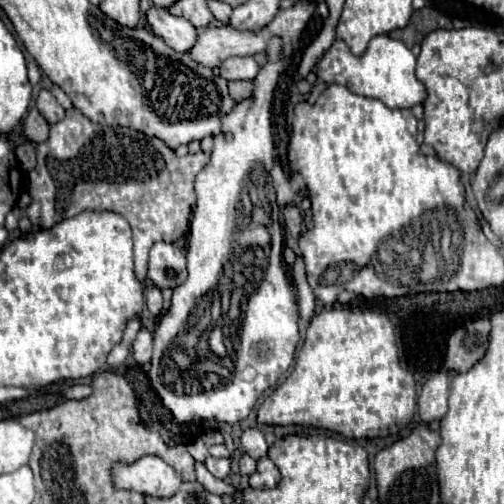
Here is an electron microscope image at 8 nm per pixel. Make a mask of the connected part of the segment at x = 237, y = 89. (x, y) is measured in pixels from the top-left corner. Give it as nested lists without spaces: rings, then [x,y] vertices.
[[[230,81],[228,91],[234,101],[242,101],[252,95],[252,83],[250,81]]]

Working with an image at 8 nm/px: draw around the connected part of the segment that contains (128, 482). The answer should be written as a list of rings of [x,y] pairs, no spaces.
[[[146,455],[132,465],[114,465],[114,483],[120,489],[132,489],[136,493],[148,493],[152,497],[170,497],[180,487],[176,471],[160,457]]]

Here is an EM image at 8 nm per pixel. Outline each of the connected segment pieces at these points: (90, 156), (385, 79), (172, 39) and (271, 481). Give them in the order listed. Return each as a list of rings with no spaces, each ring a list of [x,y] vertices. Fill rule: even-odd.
[[[78,109],[66,111],[66,117],[50,127],[50,133],[64,133],[64,135],[52,135],[52,139],[36,145],[38,163],[30,171],[30,197],[32,203],[26,207],[26,217],[32,221],[36,229],[50,229],[62,219],[74,217],[82,211],[114,211],[126,217],[126,221],[132,227],[134,235],[134,273],[138,281],[146,279],[146,263],[148,263],[148,251],[156,241],[174,243],[178,237],[188,233],[190,227],[190,215],[192,215],[192,203],[196,203],[194,193],[194,177],[206,163],[210,161],[210,155],[204,151],[198,151],[194,155],[178,157],[166,143],[162,143],[156,137],[146,137],[144,133],[138,133],[134,129],[122,129],[122,127],[110,127],[92,123],[88,117],[84,117]]]
[[[376,35],[374,39],[370,39],[368,49],[362,55],[354,55],[342,39],[336,39],[316,65],[320,81],[344,85],[356,95],[376,97],[392,109],[410,109],[426,99],[426,89],[416,79],[414,69],[416,57],[412,55],[412,51],[402,41],[390,39],[388,35]]]
[[[150,7],[146,11],[146,21],[148,21],[150,29],[158,37],[162,37],[168,47],[172,47],[178,53],[186,53],[194,45],[194,41],[198,37],[196,27],[188,19],[170,15],[168,9]]]
[[[268,457],[258,459],[256,471],[250,475],[250,487],[254,487],[254,489],[272,489],[272,487],[278,485],[278,481],[280,481],[278,467]]]

